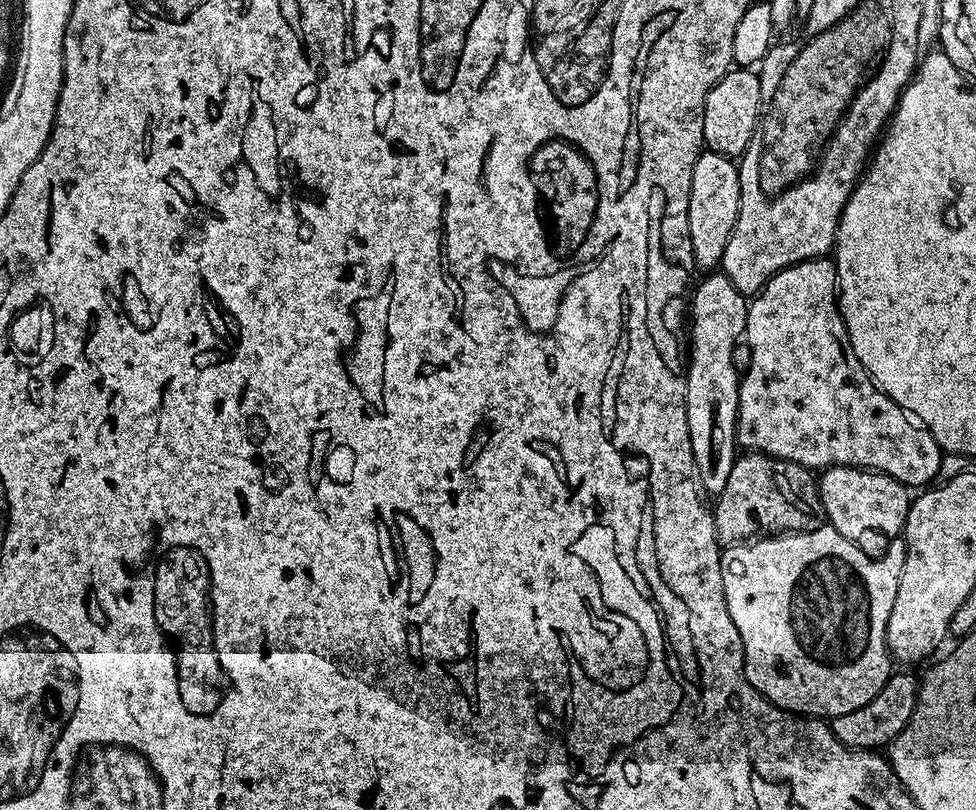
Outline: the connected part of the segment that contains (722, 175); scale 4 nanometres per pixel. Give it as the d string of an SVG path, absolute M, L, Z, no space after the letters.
M701 151L700 157L694 162L692 171L692 185L690 186L690 206L688 207L688 229L692 243L692 257L696 259L696 268L712 270L724 259L726 242L736 225L738 210L740 209L740 170L737 161L730 156L723 156L717 152Z

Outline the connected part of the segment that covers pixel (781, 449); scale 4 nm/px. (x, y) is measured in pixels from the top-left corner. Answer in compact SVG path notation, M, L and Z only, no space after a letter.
M831 259L803 260L801 264L792 264L789 268L774 273L764 284L764 287L751 297L748 305L747 340L748 352L752 355L752 365L749 366L748 373L743 373L740 381L740 405L736 415L736 442L741 449L747 450L749 453L763 452L765 456L774 456L777 460L789 460L809 470L846 466L847 468L867 468L869 472L885 472L890 478L894 478L897 482L912 490L923 489L925 486L931 485L940 476L942 450L938 446L938 442L934 442L934 438L924 427L909 416L904 409L899 408L882 391L854 354L854 350L850 346L848 331L844 325L844 318L840 315L838 277L835 263Z

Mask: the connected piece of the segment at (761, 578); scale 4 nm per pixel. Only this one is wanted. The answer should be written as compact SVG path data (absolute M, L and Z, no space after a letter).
M825 526L813 532L794 532L777 534L767 538L757 538L751 542L733 544L723 549L720 565L722 566L722 586L726 598L726 610L730 610L730 618L734 618L734 626L738 626L738 634L744 647L744 673L750 686L758 689L770 703L785 712L803 714L809 718L831 718L850 714L850 710L858 710L866 706L884 689L884 683L894 672L894 661L888 654L886 642L886 626L890 622L890 610L894 610L894 594L898 594L898 582L902 578L902 566L906 545L903 539L891 541L888 553L881 560L871 560L859 547L857 541L848 540L838 530Z

